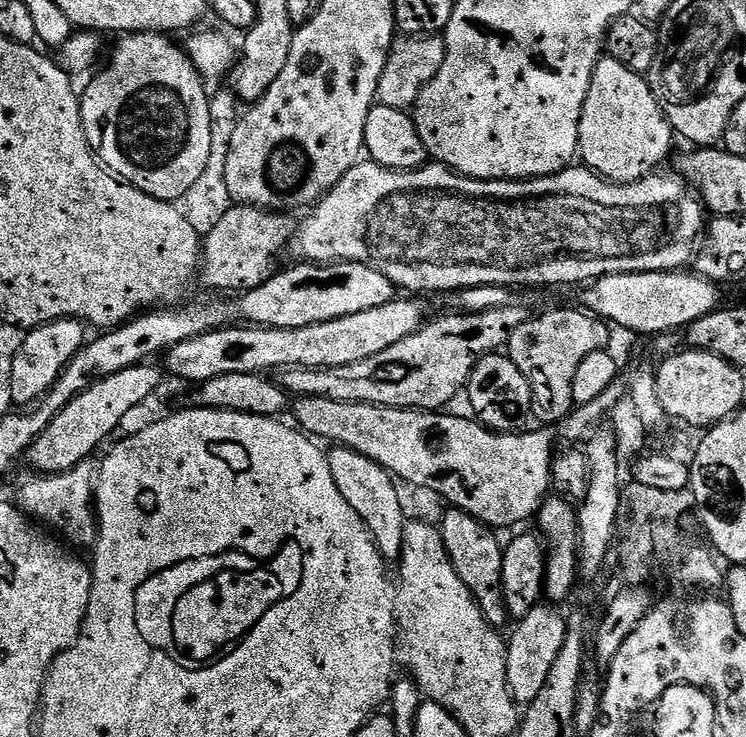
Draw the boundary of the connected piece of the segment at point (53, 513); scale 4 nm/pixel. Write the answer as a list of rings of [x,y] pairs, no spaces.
[[[81,466],[72,468],[68,472],[32,474],[32,477],[21,486],[20,500],[18,499],[19,507],[29,517],[55,530],[69,545],[77,544],[77,546],[72,545],[77,549],[91,549],[95,545],[98,531],[96,510],[90,503],[94,496],[94,480],[90,472],[88,476],[86,469],[87,467]]]

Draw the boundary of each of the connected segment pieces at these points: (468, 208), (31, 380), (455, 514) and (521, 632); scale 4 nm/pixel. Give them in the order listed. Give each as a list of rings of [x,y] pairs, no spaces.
[[[361,162],[354,165],[347,174],[338,181],[332,189],[324,195],[323,200],[315,205],[307,213],[308,221],[304,225],[299,225],[298,228],[298,244],[300,240],[300,252],[305,261],[308,262],[339,262],[341,260],[350,260],[355,264],[368,264],[374,270],[378,270],[382,274],[386,274],[386,278],[390,278],[390,282],[396,285],[397,289],[406,291],[408,294],[420,294],[416,292],[444,292],[447,288],[456,288],[455,290],[463,290],[466,288],[476,288],[480,284],[495,284],[497,286],[513,286],[512,284],[580,284],[599,280],[601,276],[619,276],[622,272],[671,272],[673,270],[680,270],[685,267],[684,264],[692,256],[692,251],[696,248],[696,239],[702,236],[706,228],[706,209],[704,201],[698,195],[695,188],[688,183],[687,179],[676,176],[660,177],[660,174],[652,174],[643,180],[635,180],[632,184],[617,184],[611,180],[605,180],[596,172],[592,171],[587,166],[565,166],[561,172],[556,172],[552,176],[534,176],[530,180],[476,180],[473,176],[463,176],[461,172],[454,172],[451,168],[444,167],[439,162],[429,162],[423,168],[415,168],[412,172],[395,172],[393,168],[383,168],[380,164],[373,164],[371,162]]]
[[[51,320],[48,324],[39,324],[25,335],[6,376],[16,406],[35,405],[52,389],[64,373],[66,365],[84,347],[86,343],[84,331],[86,325],[82,320]]]
[[[455,506],[447,510],[449,512],[445,514],[444,521],[439,521],[438,527],[448,556],[452,559],[452,565],[458,570],[458,576],[472,591],[473,598],[478,602],[489,624],[501,626],[500,624],[509,623],[508,607],[504,604],[504,591],[500,585],[505,545],[502,540],[500,544],[499,538],[496,537],[499,535],[478,518],[474,518],[468,512],[463,512],[461,508]]]
[[[541,602],[530,610],[530,614],[519,617],[512,637],[506,640],[506,674],[508,675],[508,688],[511,690],[515,703],[527,706],[542,694],[546,686],[546,678],[550,678],[550,670],[562,650],[563,640],[567,634],[565,613],[560,613],[559,607],[548,602]]]

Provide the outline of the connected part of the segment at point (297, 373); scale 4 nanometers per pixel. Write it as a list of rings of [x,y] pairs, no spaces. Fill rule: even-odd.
[[[509,302],[489,312],[444,316],[441,320],[425,323],[412,336],[394,342],[382,354],[374,354],[362,362],[337,368],[307,368],[299,364],[282,368],[274,379],[293,397],[317,396],[334,402],[377,404],[383,408],[415,408],[440,410],[456,395],[465,391],[470,374],[481,356],[495,353],[508,343],[510,334],[530,319],[520,304]]]

